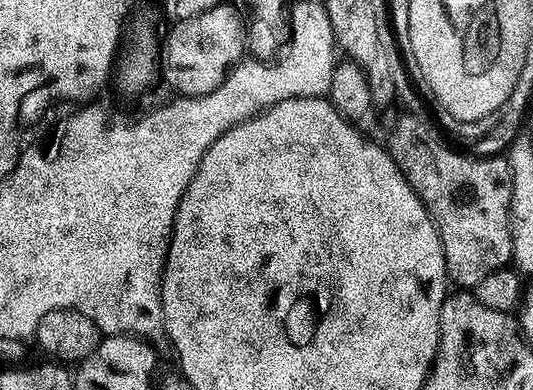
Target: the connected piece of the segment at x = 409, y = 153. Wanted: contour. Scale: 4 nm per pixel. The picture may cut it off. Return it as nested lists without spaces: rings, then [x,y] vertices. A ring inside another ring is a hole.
[[[417,117],[401,118],[393,129],[393,142],[388,142],[387,148],[409,186],[417,190],[417,196],[421,198],[429,218],[433,220],[443,247],[448,280],[452,284],[454,281],[457,284],[454,286],[457,287],[472,287],[487,279],[487,275],[506,268],[513,259],[513,226],[509,224],[509,208],[513,194],[511,167],[504,156],[468,157],[465,153],[456,153],[444,141],[446,138],[430,125]]]

